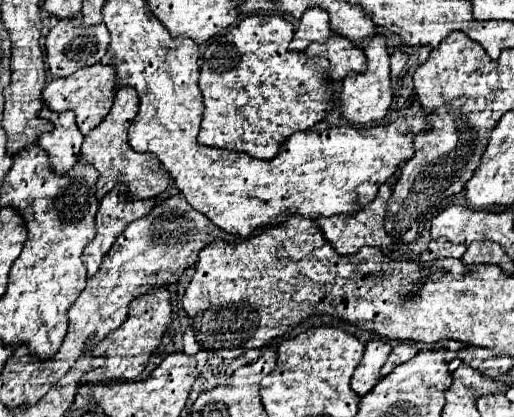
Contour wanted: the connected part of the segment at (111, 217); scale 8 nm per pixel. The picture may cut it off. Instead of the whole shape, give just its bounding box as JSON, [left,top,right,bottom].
[83,185,155,275]

